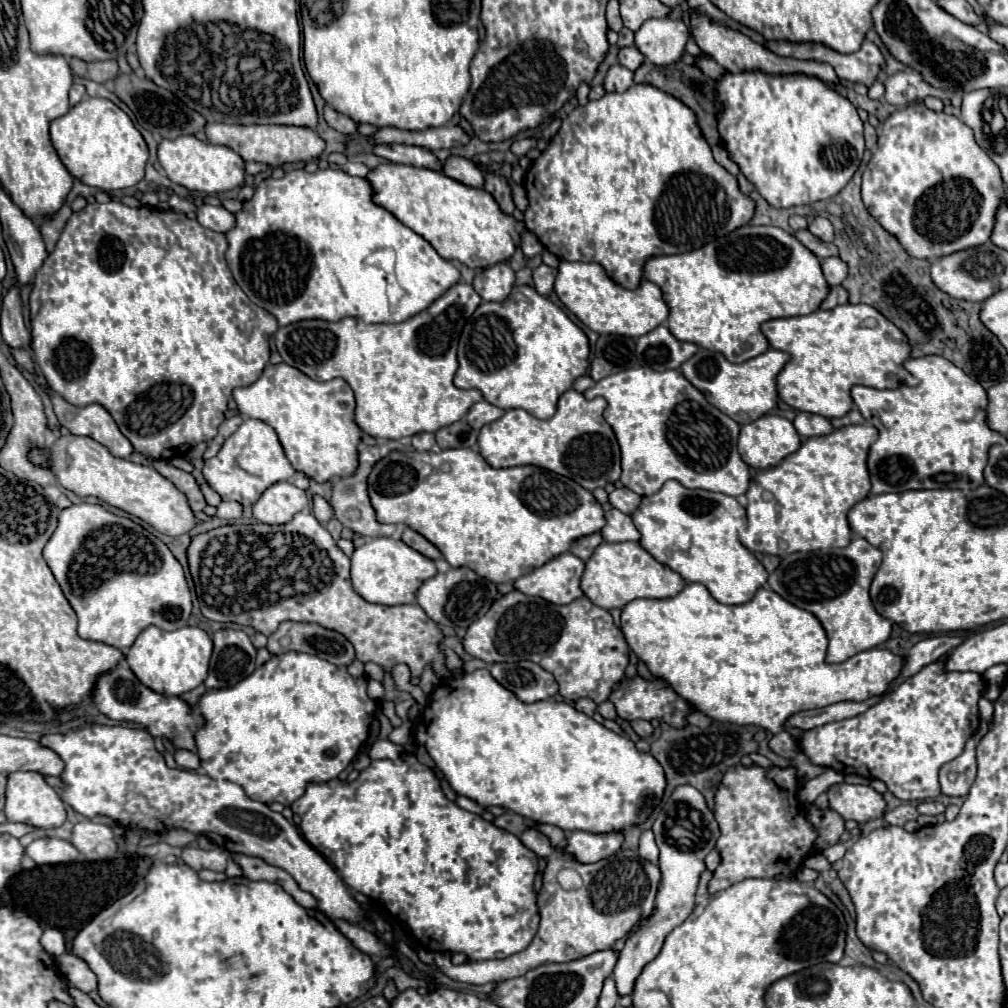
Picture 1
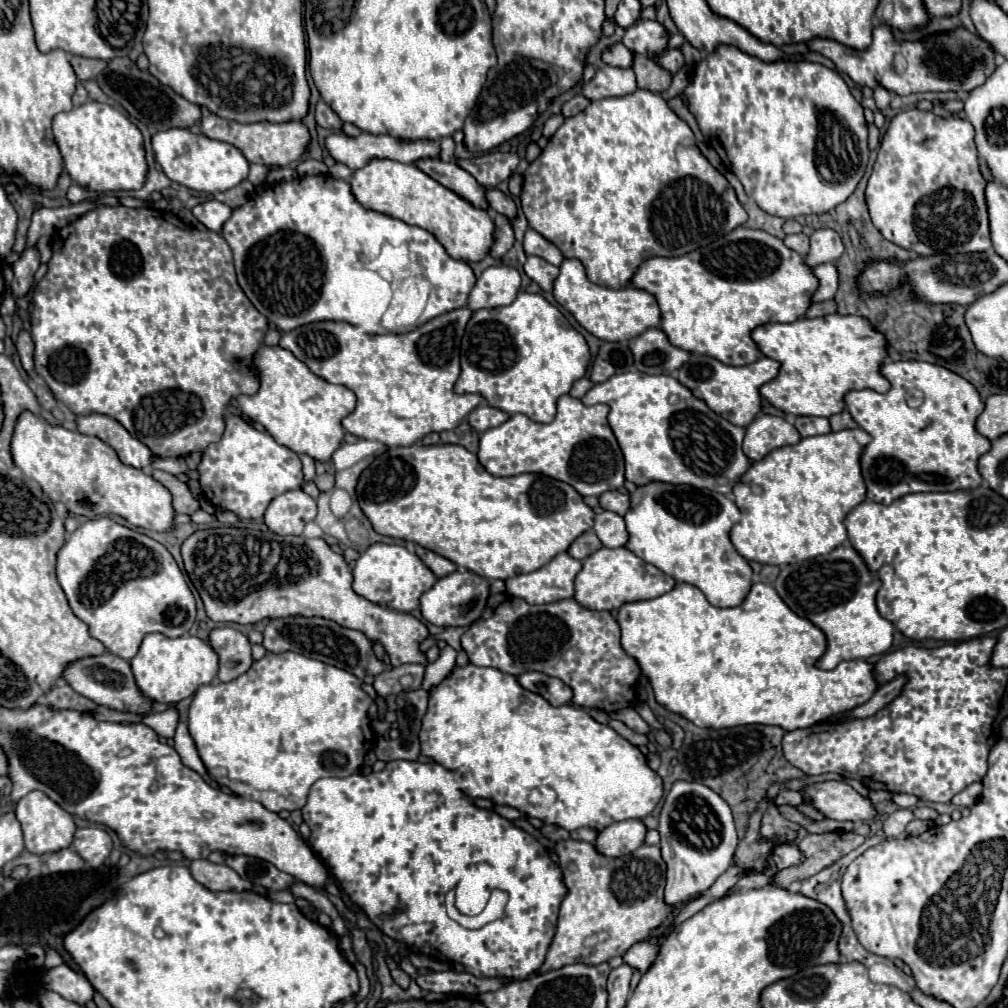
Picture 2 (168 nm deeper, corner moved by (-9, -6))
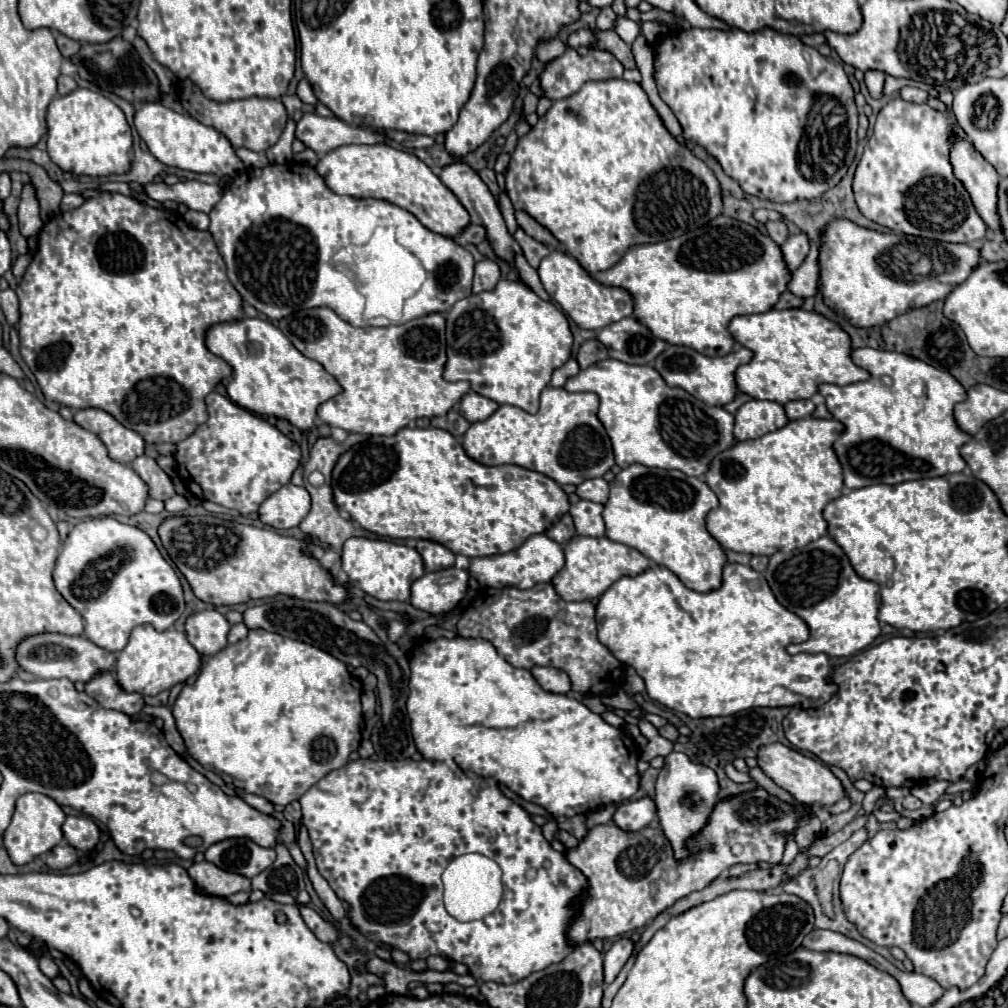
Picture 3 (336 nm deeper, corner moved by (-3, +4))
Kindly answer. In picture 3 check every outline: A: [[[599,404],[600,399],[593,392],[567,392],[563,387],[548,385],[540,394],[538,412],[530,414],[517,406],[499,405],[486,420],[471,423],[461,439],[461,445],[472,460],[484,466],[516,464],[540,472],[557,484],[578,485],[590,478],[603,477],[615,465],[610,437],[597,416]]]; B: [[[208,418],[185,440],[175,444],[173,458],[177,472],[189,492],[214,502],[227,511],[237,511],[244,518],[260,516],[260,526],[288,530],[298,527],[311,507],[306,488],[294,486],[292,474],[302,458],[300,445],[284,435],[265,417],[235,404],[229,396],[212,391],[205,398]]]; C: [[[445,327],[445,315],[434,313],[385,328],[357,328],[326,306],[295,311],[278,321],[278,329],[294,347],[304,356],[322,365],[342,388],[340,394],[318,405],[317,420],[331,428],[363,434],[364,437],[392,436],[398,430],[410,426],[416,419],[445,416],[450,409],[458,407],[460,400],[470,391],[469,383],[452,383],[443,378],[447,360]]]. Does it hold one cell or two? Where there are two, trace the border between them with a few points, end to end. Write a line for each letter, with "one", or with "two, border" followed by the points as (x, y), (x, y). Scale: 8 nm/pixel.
A: one
B: two, border (289, 483), (274, 491), (259, 506), (256, 513)
C: one

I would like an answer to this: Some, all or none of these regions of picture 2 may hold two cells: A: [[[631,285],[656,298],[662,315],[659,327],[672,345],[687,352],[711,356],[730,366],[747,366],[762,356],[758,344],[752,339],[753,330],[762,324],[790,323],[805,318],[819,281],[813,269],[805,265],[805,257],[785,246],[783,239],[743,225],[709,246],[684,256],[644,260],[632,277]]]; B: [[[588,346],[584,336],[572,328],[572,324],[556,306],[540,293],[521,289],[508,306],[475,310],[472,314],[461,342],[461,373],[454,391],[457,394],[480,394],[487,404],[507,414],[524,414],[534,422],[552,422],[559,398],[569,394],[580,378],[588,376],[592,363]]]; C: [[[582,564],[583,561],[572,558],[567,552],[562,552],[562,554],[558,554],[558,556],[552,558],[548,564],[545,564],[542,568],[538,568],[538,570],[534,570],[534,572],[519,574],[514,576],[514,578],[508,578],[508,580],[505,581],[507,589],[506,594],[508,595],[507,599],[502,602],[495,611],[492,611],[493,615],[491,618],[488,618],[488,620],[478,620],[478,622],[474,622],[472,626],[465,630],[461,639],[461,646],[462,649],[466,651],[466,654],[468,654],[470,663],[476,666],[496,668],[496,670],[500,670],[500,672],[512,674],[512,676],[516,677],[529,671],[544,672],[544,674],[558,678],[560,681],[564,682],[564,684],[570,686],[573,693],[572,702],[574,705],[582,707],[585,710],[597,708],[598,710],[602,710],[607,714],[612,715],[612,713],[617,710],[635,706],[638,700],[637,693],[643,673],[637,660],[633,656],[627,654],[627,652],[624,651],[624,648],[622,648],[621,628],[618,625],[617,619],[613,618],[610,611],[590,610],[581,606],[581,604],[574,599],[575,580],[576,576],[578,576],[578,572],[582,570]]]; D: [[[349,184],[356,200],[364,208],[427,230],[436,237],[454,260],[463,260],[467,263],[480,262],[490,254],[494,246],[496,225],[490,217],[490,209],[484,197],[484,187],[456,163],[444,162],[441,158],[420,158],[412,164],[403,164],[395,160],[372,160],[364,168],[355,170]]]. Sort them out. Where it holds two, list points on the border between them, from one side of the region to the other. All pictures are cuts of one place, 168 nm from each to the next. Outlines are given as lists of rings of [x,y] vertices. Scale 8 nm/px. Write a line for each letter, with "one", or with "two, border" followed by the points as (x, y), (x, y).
A: one
B: one
C: two, border (508, 596), (522, 597), (533, 604), (558, 601), (568, 597), (573, 598)
D: two, border (412, 163), (443, 185), (465, 197), (477, 207), (488, 209)

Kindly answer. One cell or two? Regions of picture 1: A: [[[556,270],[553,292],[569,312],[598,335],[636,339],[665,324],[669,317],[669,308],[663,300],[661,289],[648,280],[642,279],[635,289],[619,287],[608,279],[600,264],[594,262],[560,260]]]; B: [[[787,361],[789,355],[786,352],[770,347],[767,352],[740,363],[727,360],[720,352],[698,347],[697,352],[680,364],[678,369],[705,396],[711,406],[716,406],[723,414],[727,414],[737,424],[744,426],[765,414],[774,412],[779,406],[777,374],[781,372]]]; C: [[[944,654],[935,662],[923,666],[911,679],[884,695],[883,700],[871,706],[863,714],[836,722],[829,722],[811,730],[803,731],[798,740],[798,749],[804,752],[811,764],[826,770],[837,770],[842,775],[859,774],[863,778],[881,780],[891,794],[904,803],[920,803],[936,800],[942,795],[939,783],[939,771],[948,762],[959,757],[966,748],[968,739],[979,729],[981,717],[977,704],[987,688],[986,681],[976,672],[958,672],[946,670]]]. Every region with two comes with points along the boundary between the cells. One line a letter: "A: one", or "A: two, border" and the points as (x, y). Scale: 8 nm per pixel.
A: one
B: one
C: one

